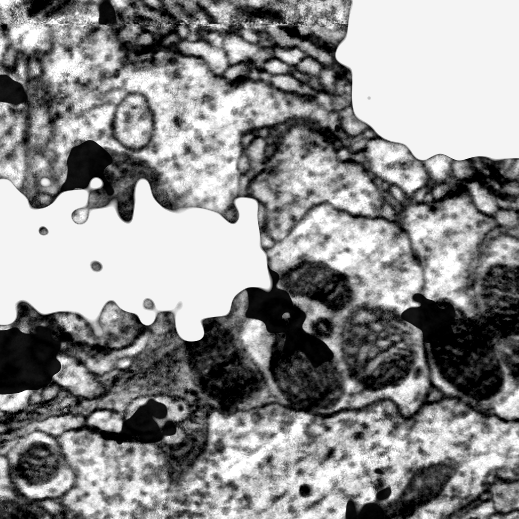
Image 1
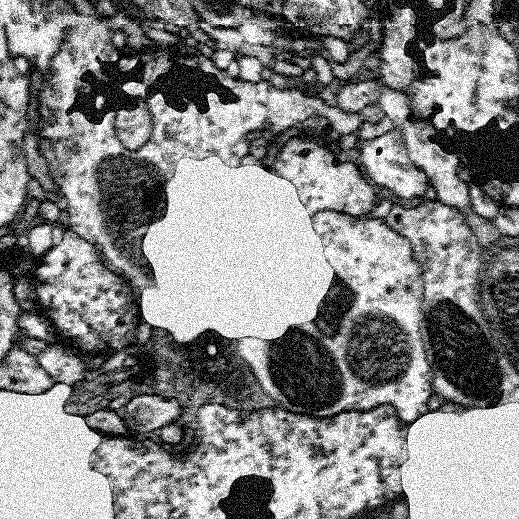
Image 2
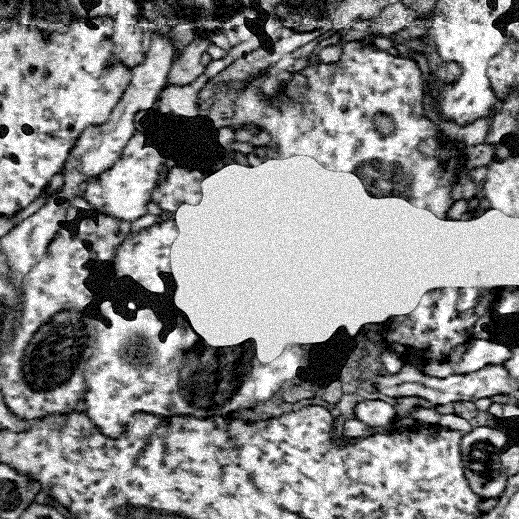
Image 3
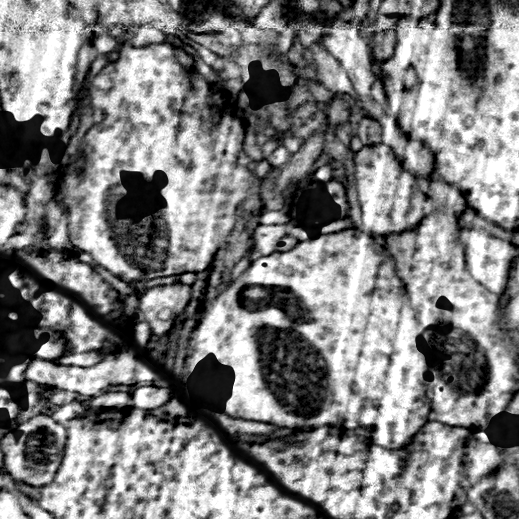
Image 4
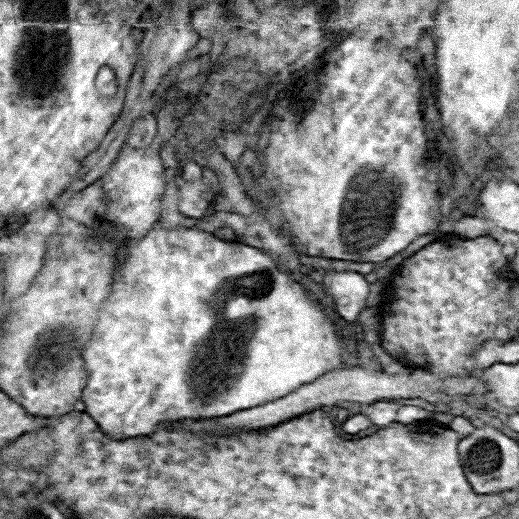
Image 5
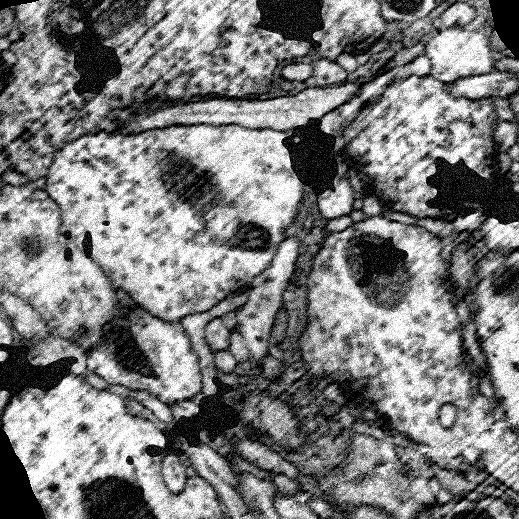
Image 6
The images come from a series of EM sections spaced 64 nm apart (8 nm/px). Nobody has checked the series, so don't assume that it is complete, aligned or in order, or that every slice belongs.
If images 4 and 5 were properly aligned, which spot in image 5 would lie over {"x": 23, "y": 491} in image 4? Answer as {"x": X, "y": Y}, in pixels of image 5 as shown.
{"x": 501, "y": 500}

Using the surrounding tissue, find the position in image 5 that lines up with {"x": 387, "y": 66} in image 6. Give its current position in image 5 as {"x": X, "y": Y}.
{"x": 444, "y": 398}

